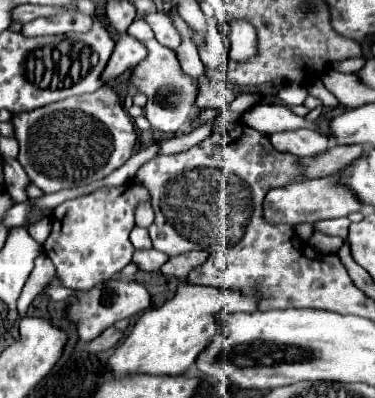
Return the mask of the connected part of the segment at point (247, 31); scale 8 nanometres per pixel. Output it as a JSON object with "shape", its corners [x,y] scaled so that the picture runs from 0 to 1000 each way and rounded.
{"shape":[[[616,45],[616,136],[611,146],[621,156],[653,156],[675,141],[685,141],[685,80],[659,50]]]}

